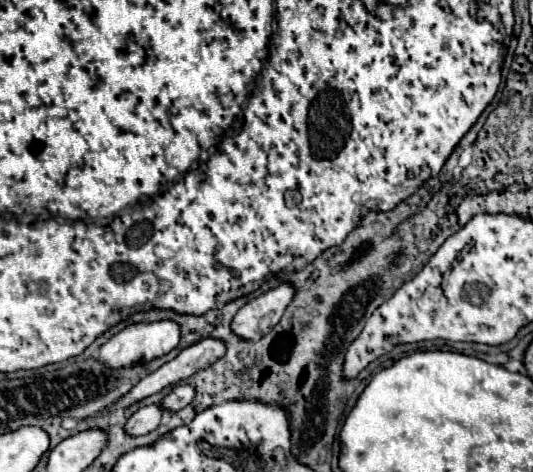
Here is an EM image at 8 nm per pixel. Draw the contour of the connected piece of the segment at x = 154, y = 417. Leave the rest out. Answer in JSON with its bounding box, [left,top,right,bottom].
[124,406,164,436]

